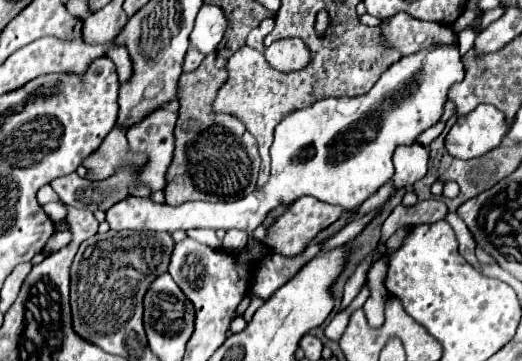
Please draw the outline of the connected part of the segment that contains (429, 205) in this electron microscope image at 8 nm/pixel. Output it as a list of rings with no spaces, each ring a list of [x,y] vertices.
[[[440,199],[418,201],[414,207],[398,205],[382,225],[380,243],[390,239],[396,233],[396,229],[400,229],[402,225],[420,225],[420,223],[442,221],[446,217],[446,213],[448,213],[448,207]]]

